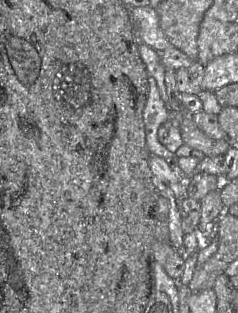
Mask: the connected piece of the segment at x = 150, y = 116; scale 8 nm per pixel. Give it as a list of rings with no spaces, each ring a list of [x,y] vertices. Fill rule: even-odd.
[[[149,76],[149,94],[143,112],[146,142],[151,155],[162,158],[179,179],[189,178],[178,166],[178,158],[158,140],[158,130],[168,120],[168,110],[164,104],[156,80]]]

